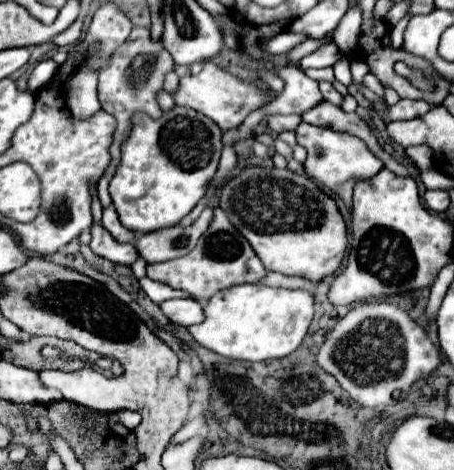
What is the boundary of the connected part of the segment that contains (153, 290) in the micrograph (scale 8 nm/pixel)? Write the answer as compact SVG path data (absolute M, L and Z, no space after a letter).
M142 277L140 279L140 287L146 291L146 295L154 301L154 303L162 303L162 301L168 301L168 299L176 299L176 297L188 297L188 293L184 291L176 291L160 281L154 281L150 277Z

